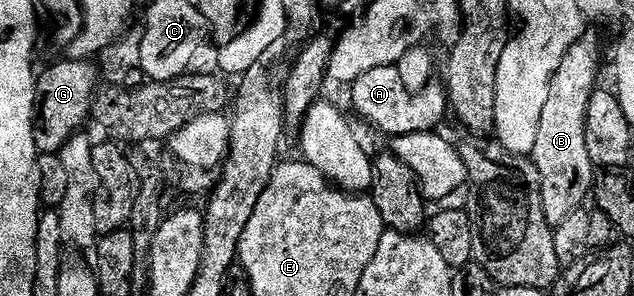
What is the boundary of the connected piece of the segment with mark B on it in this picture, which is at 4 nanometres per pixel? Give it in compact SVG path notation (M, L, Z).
M585 34L581 40L578 40L574 46L570 46L570 50L566 54L566 58L562 58L562 66L558 66L558 70L552 75L552 85L550 86L550 98L546 98L546 106L542 106L542 122L538 122L538 142L534 142L534 150L530 153L530 159L536 164L536 172L540 176L540 189L542 190L542 202L544 203L544 213L549 224L555 226L562 222L562 218L569 216L574 210L578 210L585 203L584 199L589 199L590 193L594 188L594 165L590 158L590 150L586 150L586 106L590 106L590 98L598 87L598 79L600 76L600 40L592 34Z

